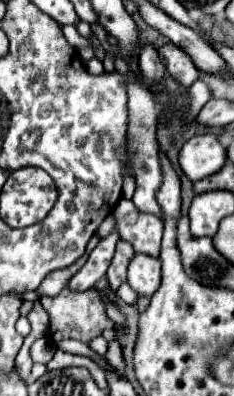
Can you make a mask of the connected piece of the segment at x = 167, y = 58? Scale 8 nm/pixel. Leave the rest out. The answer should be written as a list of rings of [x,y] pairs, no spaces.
[[[166,44],[160,48],[160,58],[162,64],[166,66],[166,70],[184,86],[192,86],[194,80],[198,80],[198,68],[194,66],[192,58],[182,52],[178,46],[174,44]]]

